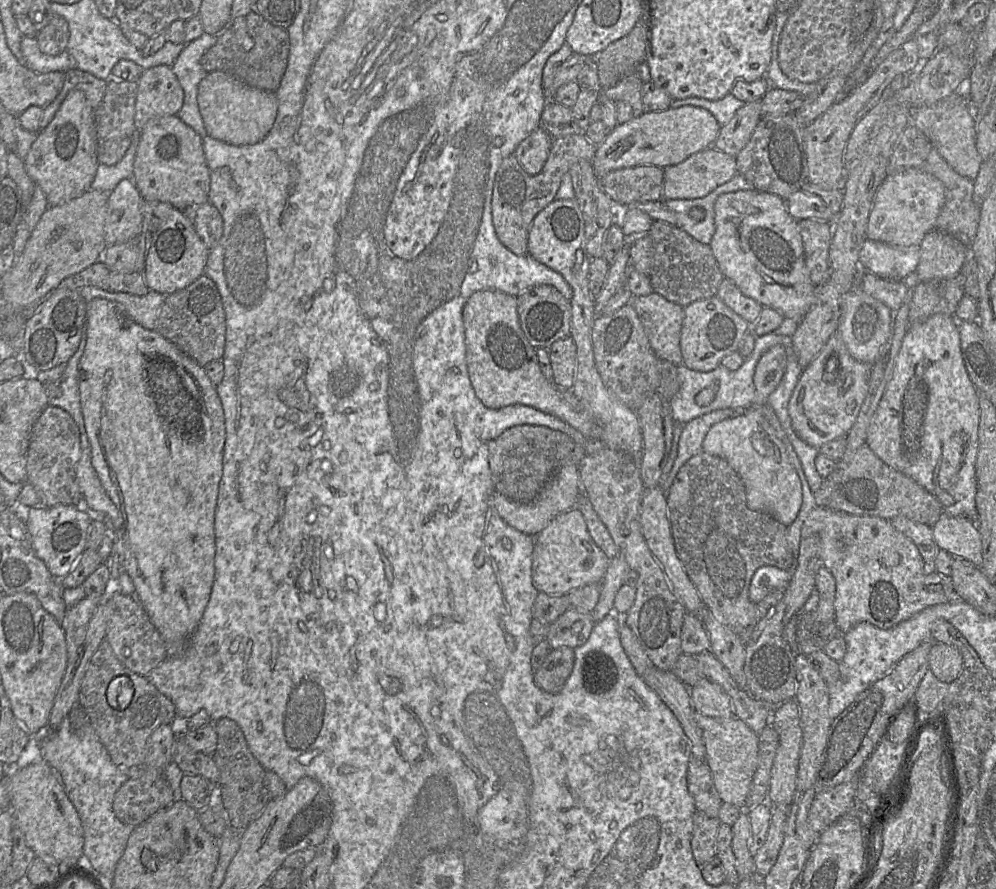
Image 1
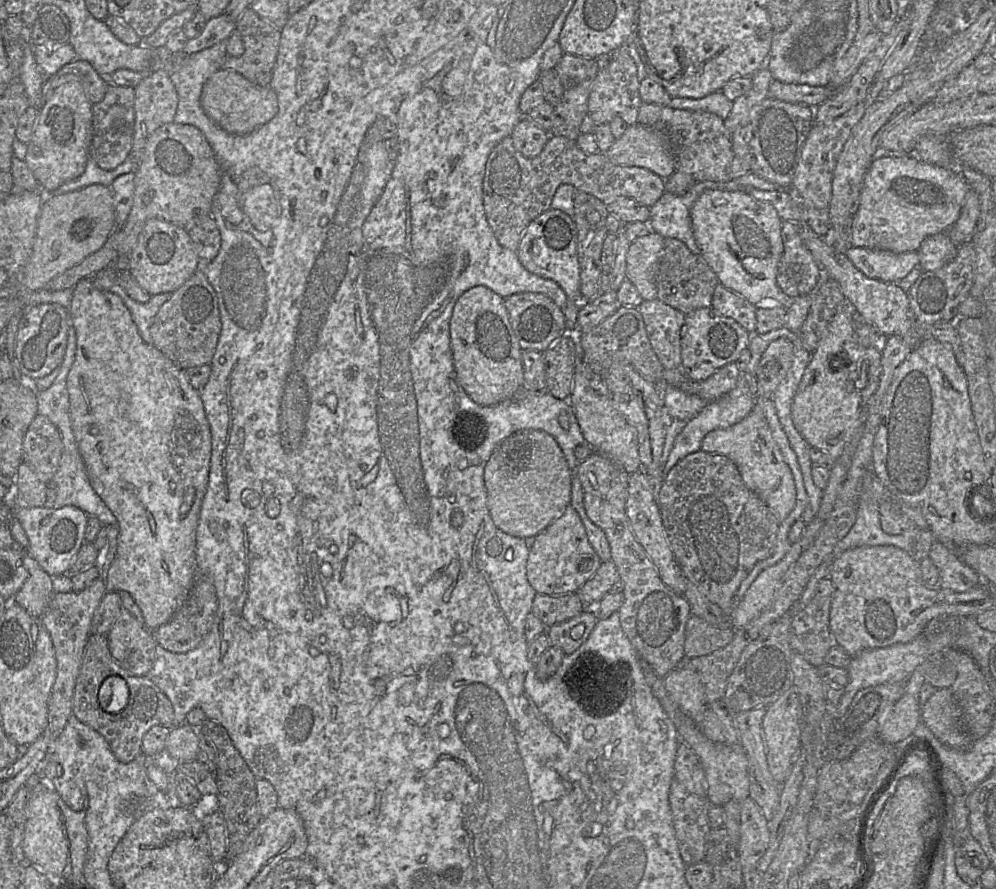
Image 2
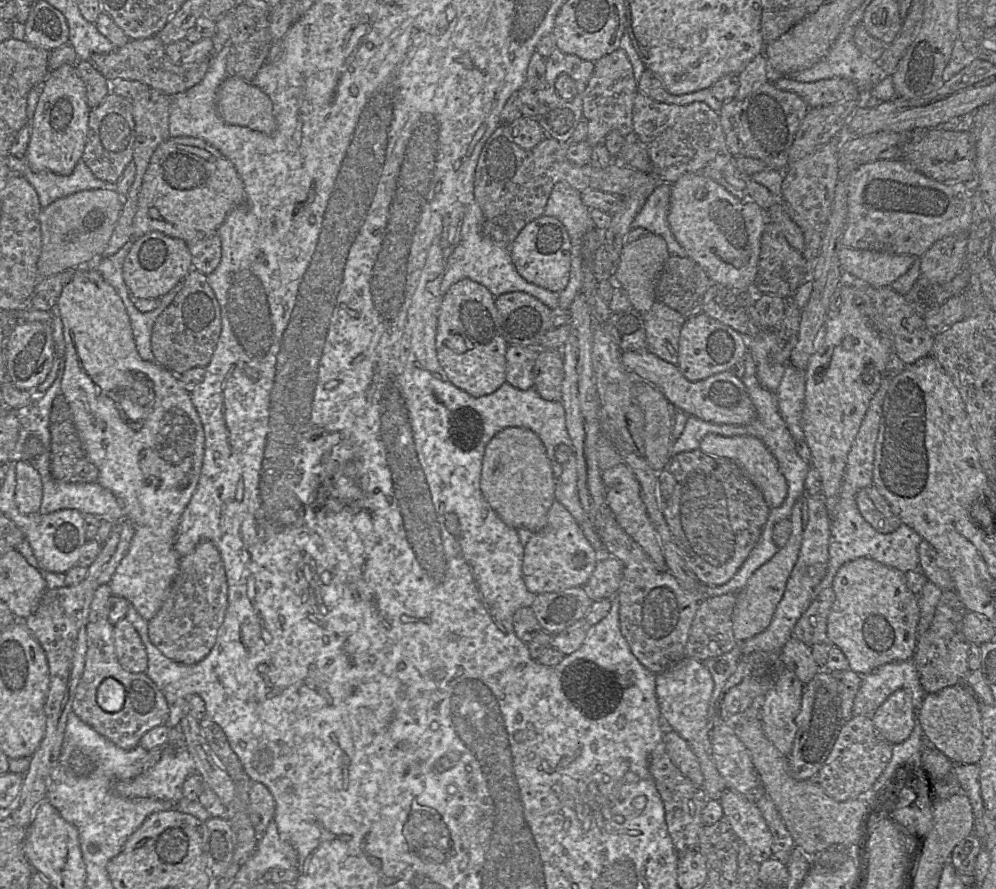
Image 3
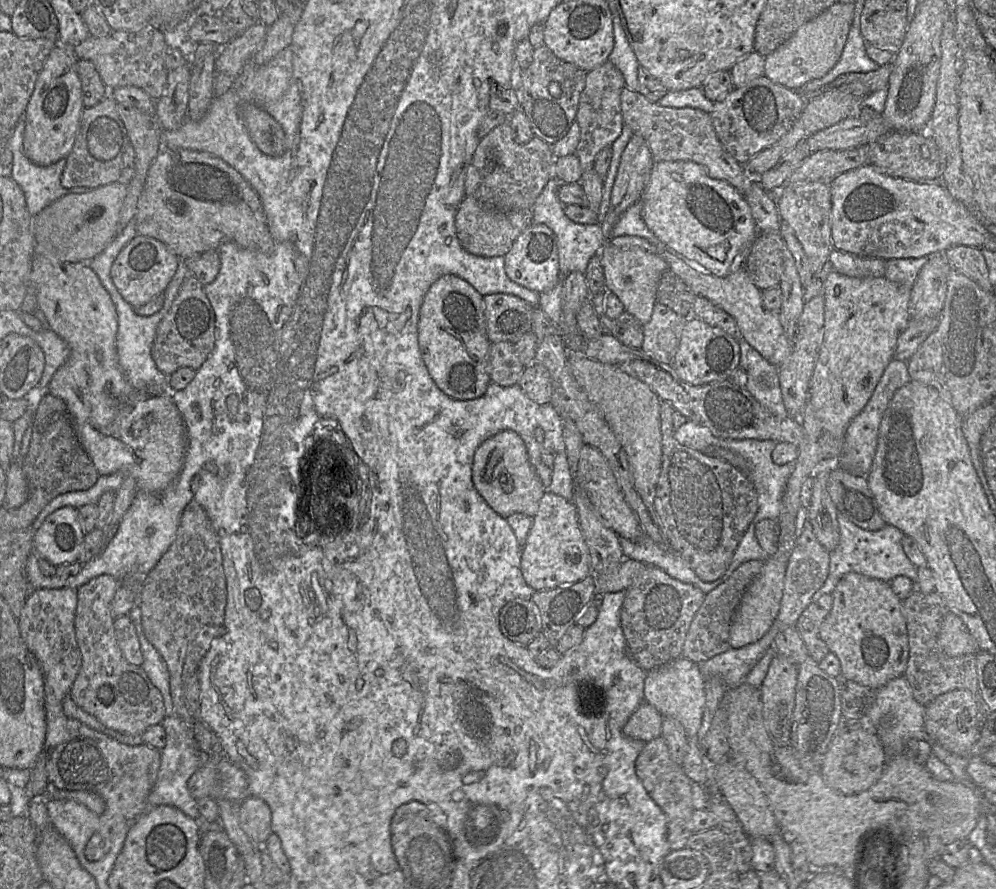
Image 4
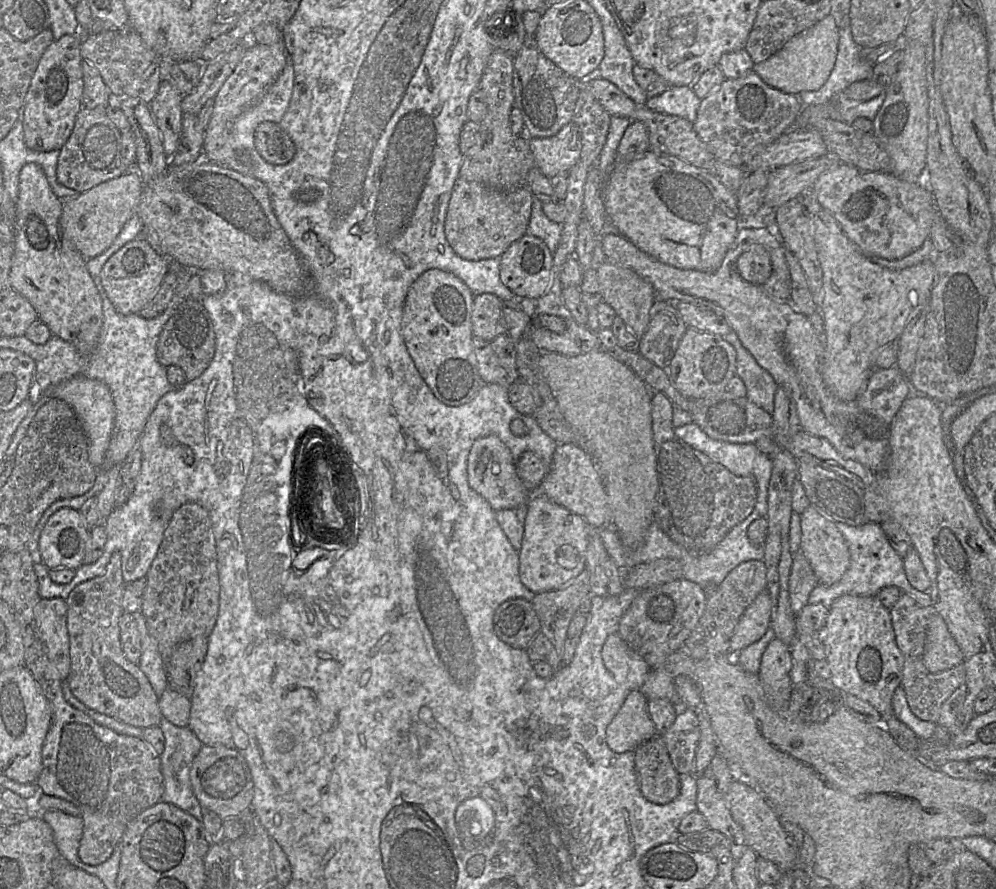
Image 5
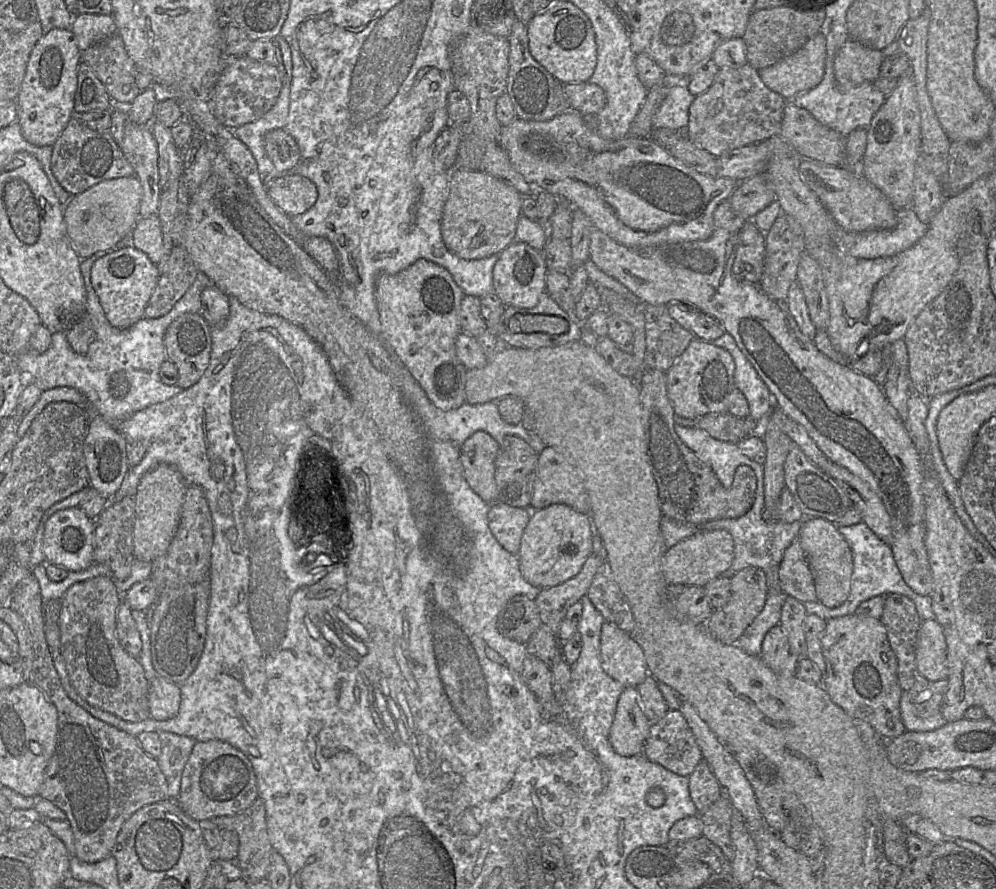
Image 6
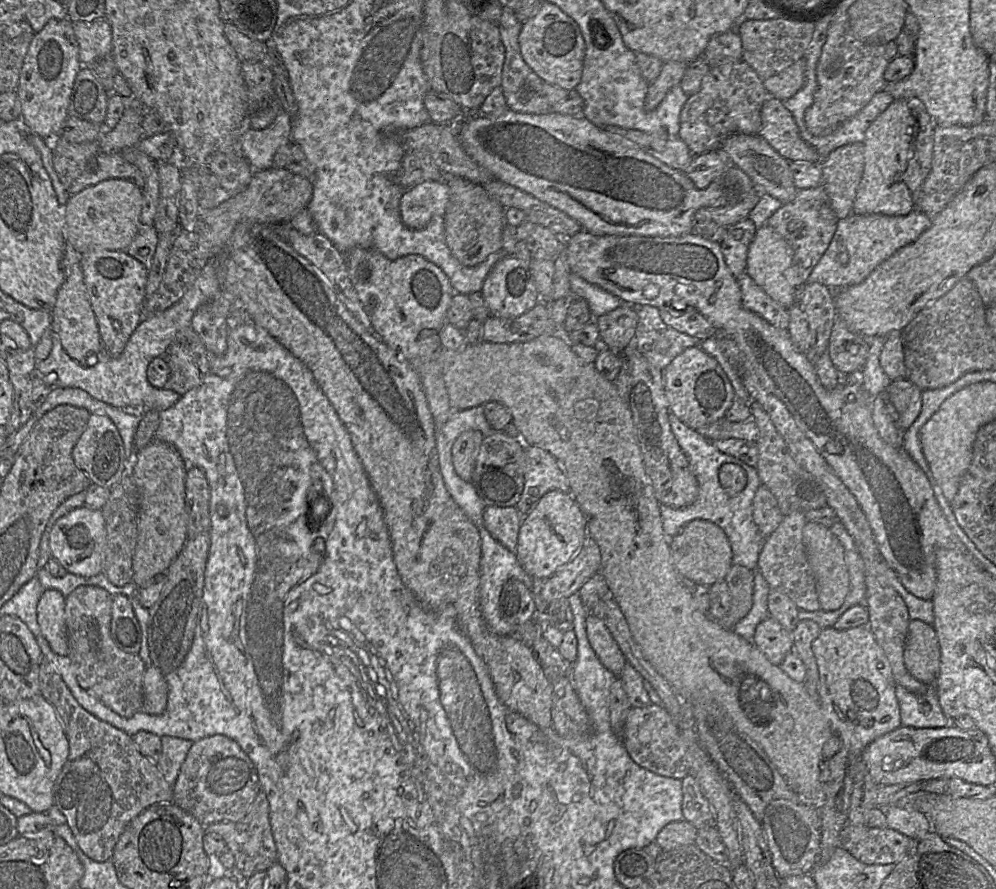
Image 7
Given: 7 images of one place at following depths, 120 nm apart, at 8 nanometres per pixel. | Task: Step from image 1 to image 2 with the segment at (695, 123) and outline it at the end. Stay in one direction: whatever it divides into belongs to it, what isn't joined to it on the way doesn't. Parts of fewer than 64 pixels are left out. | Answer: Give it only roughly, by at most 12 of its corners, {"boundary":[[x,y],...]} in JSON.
{"boundary":[[634,124],[605,156],[666,180],[676,171],[672,141]]}

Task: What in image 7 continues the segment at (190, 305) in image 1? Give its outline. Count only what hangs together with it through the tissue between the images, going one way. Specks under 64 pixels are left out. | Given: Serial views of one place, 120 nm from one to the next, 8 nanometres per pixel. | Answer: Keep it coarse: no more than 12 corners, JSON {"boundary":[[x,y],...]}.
{"boundary":[[191,326],[176,334],[165,388],[201,385],[210,354]]}

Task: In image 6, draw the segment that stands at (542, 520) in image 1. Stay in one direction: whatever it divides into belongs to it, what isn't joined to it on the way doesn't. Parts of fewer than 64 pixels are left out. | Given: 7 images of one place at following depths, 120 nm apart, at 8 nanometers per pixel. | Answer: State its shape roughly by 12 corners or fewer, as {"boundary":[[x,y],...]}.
{"boundary":[[474,432],[460,450],[466,481],[495,504],[499,443]]}

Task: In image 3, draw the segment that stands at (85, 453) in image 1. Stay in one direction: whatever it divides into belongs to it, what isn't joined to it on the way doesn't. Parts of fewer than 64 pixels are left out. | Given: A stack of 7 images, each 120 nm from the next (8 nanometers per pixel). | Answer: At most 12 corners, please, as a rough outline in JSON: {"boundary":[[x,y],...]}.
{"boundary":[[50,453],[31,460],[41,476],[39,514],[75,509],[119,523],[123,511],[99,483],[64,483]]}

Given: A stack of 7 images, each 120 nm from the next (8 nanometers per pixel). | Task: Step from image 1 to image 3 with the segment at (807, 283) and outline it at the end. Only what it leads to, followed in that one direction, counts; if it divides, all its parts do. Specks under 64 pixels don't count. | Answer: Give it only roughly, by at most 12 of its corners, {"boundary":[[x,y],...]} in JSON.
{"boundary":[[710,178],[672,183],[667,221],[713,284],[754,289],[767,217]]}

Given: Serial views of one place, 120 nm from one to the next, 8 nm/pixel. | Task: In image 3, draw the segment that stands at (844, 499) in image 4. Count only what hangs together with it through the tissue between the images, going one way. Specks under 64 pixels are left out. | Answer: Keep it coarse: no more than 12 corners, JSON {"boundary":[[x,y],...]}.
{"boundary":[[874,485],[855,500],[876,531],[891,533],[902,524]]}

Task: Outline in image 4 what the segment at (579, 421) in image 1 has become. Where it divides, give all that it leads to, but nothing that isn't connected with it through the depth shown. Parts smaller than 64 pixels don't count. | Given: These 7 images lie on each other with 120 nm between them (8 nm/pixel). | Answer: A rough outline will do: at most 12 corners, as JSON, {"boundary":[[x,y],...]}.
{"boundary":[[444,275],[424,296],[418,344],[454,400],[491,383],[483,296]]}

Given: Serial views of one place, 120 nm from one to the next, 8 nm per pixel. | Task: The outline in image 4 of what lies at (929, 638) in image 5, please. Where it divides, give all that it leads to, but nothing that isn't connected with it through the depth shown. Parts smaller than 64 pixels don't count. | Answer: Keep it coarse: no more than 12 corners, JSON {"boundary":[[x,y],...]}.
{"boundary":[[948,612],[938,644],[950,657],[980,648],[962,619]]}

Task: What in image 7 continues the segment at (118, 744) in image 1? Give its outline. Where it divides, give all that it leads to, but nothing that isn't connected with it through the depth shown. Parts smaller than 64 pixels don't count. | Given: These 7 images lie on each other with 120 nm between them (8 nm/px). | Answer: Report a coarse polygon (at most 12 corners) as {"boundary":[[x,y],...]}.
{"boundary":[[66,598],[81,688],[118,715],[143,710],[146,665],[111,637],[113,598]]}

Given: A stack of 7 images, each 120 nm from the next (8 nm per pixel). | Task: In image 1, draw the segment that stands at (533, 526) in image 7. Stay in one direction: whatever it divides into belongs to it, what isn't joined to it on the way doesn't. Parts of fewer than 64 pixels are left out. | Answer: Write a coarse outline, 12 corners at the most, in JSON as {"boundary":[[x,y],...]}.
{"boundary":[[576,507],[535,538],[532,581],[565,595],[611,560]]}

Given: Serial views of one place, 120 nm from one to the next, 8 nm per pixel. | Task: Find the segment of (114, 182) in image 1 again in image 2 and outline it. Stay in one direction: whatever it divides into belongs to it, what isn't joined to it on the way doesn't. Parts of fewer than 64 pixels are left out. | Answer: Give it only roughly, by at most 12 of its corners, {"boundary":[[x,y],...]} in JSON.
{"boundary":[[131,153],[112,171],[89,159],[80,177],[64,183],[52,194],[63,195],[91,185],[111,187],[118,177],[136,173]]}

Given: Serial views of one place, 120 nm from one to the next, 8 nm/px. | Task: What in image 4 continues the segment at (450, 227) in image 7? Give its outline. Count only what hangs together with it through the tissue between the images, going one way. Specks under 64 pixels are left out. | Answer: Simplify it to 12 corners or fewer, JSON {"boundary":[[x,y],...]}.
{"boundary":[[465,196],[455,218],[462,247],[505,256],[532,209],[496,211]]}

